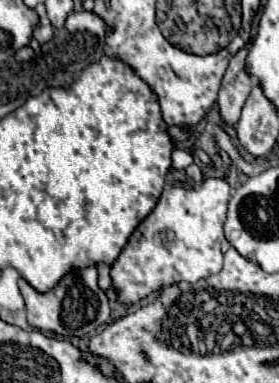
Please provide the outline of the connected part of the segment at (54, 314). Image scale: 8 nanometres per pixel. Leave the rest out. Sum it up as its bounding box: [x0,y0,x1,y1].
[20,268,110,338]

